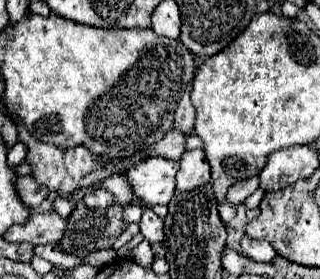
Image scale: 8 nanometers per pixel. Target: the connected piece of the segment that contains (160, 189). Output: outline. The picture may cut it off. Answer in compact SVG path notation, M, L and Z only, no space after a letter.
M148 157L146 161L138 163L136 167L132 167L126 175L128 175L128 181L132 185L132 191L134 195L148 207L156 205L156 203L168 203L176 191L176 177L178 173L178 163L176 161L170 161L170 159L164 159L164 157Z

